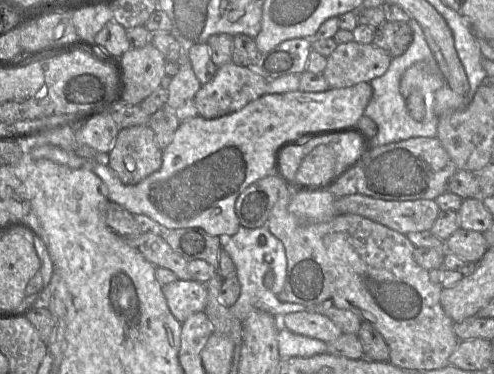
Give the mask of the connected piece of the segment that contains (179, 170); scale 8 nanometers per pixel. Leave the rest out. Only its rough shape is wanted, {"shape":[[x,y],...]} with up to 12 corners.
{"shape":[[373,89],[264,94],[218,118],[180,122],[160,169],[108,200],[168,229],[223,240],[238,196],[271,174],[282,142],[357,125]]}

